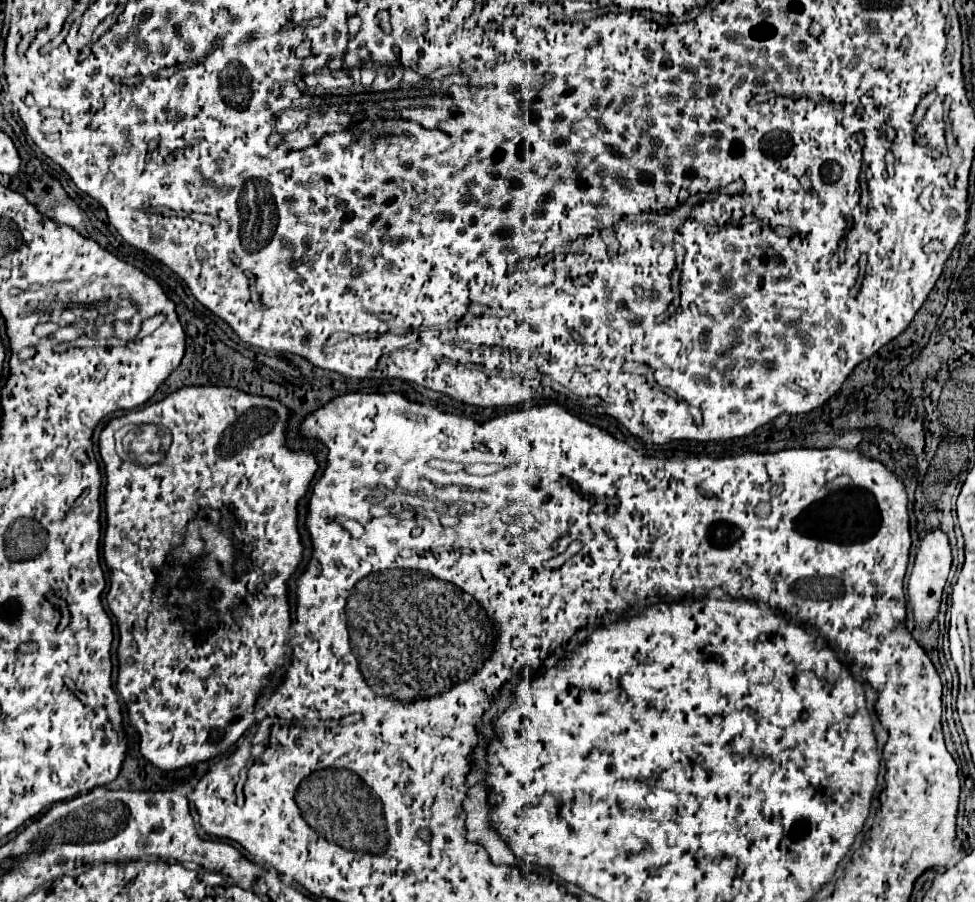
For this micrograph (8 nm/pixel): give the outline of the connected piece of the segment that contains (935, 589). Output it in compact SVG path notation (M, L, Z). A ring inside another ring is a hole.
M940 528L930 530L922 538L922 542L918 546L916 560L914 560L914 568L912 568L912 574L910 574L910 580L908 580L908 594L910 594L912 612L914 612L916 624L922 630L928 630L930 624L932 624L932 620L938 614L940 598L942 598L942 590L946 586L946 580L948 580L950 566L952 566L952 548L950 548L950 540L948 540L946 532L940 530Z

